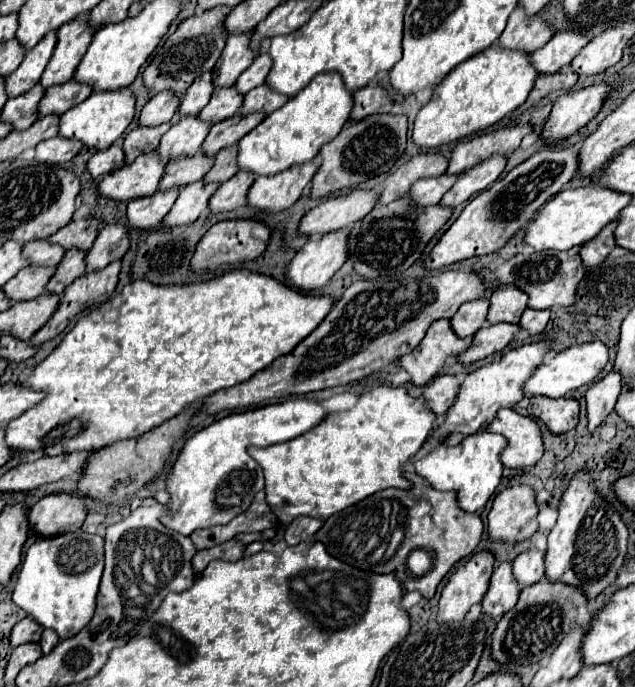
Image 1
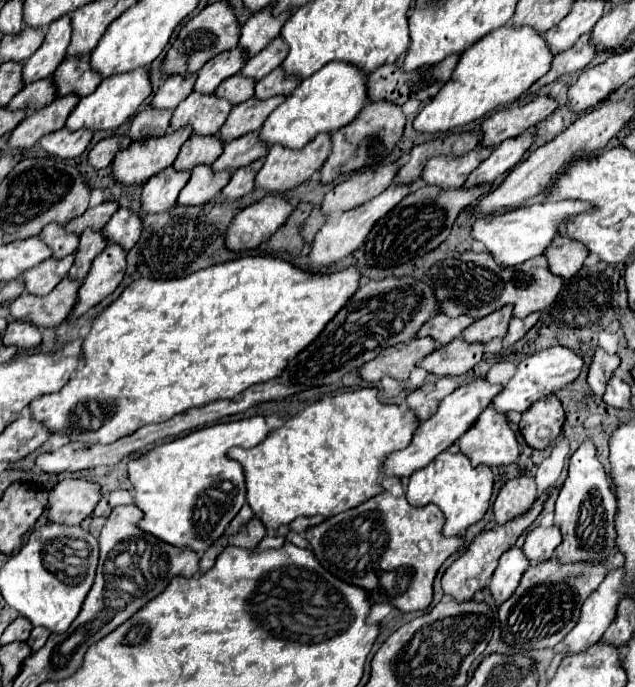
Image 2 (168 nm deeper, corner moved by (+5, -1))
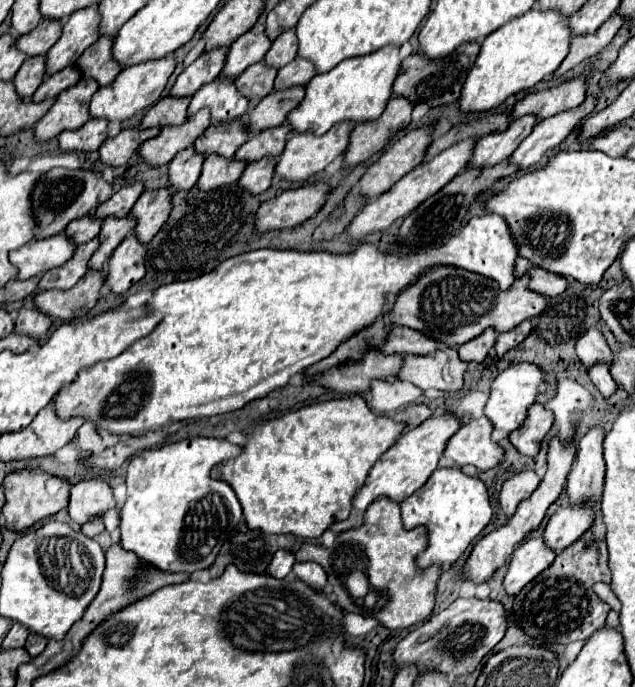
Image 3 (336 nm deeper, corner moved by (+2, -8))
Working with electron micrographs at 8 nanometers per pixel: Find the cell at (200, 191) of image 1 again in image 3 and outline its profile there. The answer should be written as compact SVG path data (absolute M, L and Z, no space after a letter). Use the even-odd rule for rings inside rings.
M207 156L203 164L203 172L199 178L199 188L203 192L217 190L225 184L237 182L241 172L245 170L247 162L237 158L223 158L223 156Z

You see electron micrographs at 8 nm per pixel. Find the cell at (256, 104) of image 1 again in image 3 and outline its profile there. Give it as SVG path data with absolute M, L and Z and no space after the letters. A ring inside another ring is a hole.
M299 56L283 66L275 78L275 90L291 88L291 86L305 86L317 72L313 72L313 64L309 60L301 60Z

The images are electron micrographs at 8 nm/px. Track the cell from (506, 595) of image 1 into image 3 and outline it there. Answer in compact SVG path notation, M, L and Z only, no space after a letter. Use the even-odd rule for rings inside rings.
M541 534L525 538L513 552L513 560L503 582L507 594L519 594L523 586L527 586L535 576L553 564L555 556L557 552L551 552Z

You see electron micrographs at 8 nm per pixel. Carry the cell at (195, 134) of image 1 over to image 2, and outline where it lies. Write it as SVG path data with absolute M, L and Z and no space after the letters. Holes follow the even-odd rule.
M190 93L174 109L168 133L178 131L182 127L192 127L192 133L196 135L214 135L226 121L230 109L232 105L224 99L218 99L216 95Z

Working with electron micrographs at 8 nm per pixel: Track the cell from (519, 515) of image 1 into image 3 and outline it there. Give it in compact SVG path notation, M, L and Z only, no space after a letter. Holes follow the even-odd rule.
M523 470L503 484L501 494L499 494L499 502L501 502L501 508L505 510L507 518L513 516L513 512L521 500L525 500L527 496L533 494L533 490L539 486L539 482L541 480L533 470Z

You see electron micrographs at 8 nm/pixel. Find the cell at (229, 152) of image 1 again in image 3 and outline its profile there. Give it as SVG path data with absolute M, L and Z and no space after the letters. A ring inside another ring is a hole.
M281 124L275 128L267 128L261 132L255 132L235 154L235 158L239 160L247 160L247 162L255 162L263 156L279 156L285 148L285 142L289 138L289 124Z

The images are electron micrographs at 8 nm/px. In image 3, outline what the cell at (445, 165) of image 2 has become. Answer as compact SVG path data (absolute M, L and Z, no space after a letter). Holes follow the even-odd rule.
M527 114L513 120L507 130L483 136L473 150L471 164L477 168L483 168L509 158L517 150L517 146L531 134L535 124L537 124L537 116Z

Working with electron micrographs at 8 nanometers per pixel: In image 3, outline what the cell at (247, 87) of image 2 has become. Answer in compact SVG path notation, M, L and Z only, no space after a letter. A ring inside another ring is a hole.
M257 62L253 66L249 66L239 78L237 78L237 90L251 98L251 100L257 100L257 98L263 98L267 94L273 92L273 82L275 82L275 76L277 76L277 68L269 68L265 62Z

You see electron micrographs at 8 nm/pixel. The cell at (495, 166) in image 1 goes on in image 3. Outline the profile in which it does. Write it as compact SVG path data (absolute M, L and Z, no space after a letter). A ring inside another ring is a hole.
M585 98L585 102L579 104L577 108L559 112L555 116L537 122L533 132L513 152L511 156L513 162L519 164L521 168L537 164L547 150L559 146L575 130L575 126L595 110L595 104L597 98Z

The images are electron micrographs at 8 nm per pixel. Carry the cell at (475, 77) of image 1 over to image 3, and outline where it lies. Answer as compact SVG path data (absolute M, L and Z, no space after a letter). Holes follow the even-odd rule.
M533 8L523 16L509 20L483 40L475 66L463 84L461 110L485 112L499 106L511 94L533 88L539 80L559 68L569 52L569 42L569 18L563 16L559 10Z

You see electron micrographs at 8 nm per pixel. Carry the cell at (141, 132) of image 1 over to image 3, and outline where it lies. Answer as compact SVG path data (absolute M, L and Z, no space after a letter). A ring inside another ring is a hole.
M165 96L157 104L153 104L141 122L141 128L151 128L151 126L179 126L187 120L187 106L191 98L175 98L175 96Z

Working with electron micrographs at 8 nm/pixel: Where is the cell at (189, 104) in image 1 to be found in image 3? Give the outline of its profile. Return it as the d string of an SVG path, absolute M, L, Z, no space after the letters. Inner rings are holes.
M245 32L243 36L239 36L231 48L229 48L229 56L227 56L227 64L223 68L225 76L239 76L247 66L251 66L257 60L263 60L267 50L271 48L271 40L267 34L253 34L253 32Z

